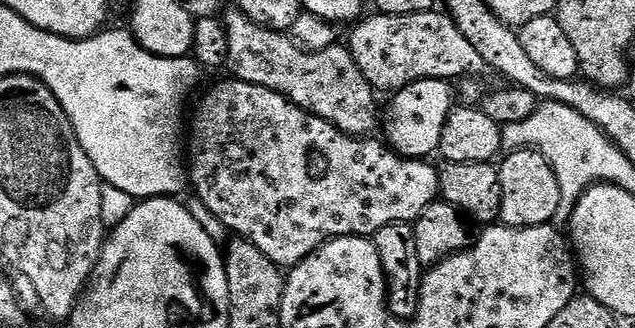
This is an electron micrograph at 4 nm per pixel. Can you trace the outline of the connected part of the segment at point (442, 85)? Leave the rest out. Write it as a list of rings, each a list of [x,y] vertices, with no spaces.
[[[418,80],[392,96],[389,114],[386,112],[383,117],[385,139],[392,150],[410,159],[428,158],[438,150],[441,132],[455,103],[450,87],[446,80]]]

